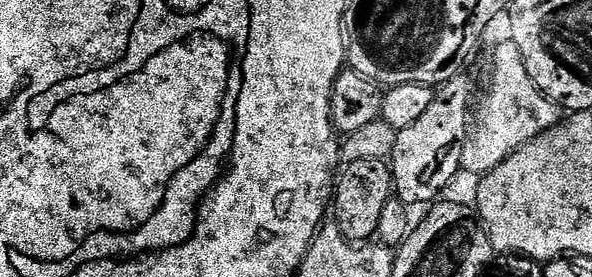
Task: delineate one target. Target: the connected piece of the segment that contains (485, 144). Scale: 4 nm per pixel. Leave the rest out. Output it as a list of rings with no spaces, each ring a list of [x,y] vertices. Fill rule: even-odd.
[[[504,39],[495,49],[495,62],[491,65],[491,86],[483,97],[483,106],[478,106],[467,142],[461,149],[461,169],[464,174],[492,173],[509,155],[513,155],[525,143],[537,139],[545,131],[558,125],[561,120],[559,106],[551,102],[529,79],[525,71],[525,59],[517,51],[517,43]]]

